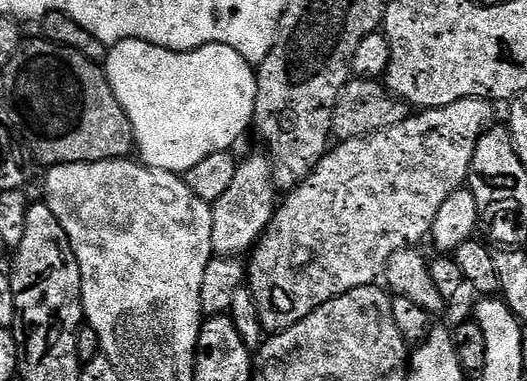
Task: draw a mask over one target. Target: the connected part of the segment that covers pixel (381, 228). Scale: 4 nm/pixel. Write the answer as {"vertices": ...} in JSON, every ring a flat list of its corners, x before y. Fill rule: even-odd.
{"vertices":[[489,98,465,99,447,107,432,107,418,113,422,115,411,114,392,129,363,139,348,139,339,142,338,148,327,150,317,167,301,180,308,191,316,195,308,207,304,205,304,215,308,217,304,225,314,223,314,231,312,237,304,237,300,243,302,247,304,243,310,243,312,249,316,247,316,253,310,253,310,249,308,253,302,253,304,261,308,261,306,284,300,293,302,301,292,305,290,317,293,323,304,321,311,311,320,309,320,305,352,289,377,284,385,276,386,266,396,253,417,248,418,242,433,232,440,205,444,205,452,193,463,190,472,175,478,143,493,128,490,126,494,123,494,107,490,102]]}

